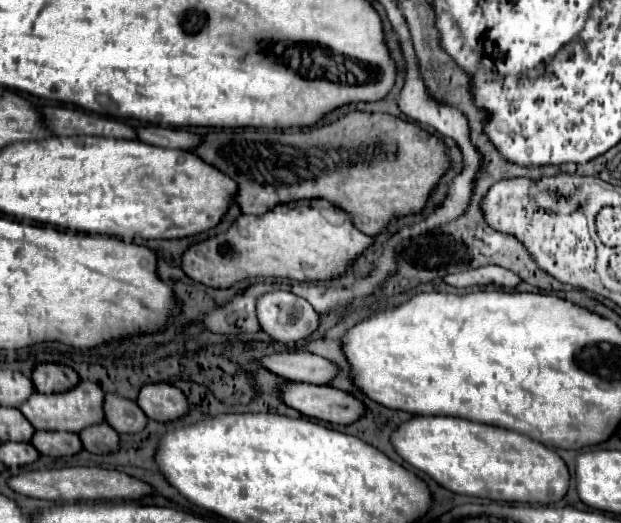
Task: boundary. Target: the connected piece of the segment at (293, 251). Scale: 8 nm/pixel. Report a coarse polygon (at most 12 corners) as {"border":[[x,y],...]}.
{"border":[[326,200],[240,214],[182,254],[192,280],[328,280],[372,238]]}

